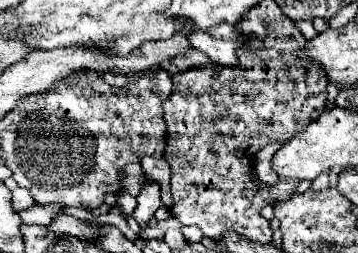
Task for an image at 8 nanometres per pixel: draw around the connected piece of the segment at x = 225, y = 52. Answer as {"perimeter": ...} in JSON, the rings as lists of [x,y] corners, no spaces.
{"perimeter":[[[221,23],[221,25],[215,25],[211,29],[205,29],[205,31],[195,31],[189,35],[189,43],[205,53],[213,63],[217,65],[237,65],[239,57],[237,57],[237,51],[241,47],[241,33],[237,33],[237,25],[229,25],[229,23]]]}

